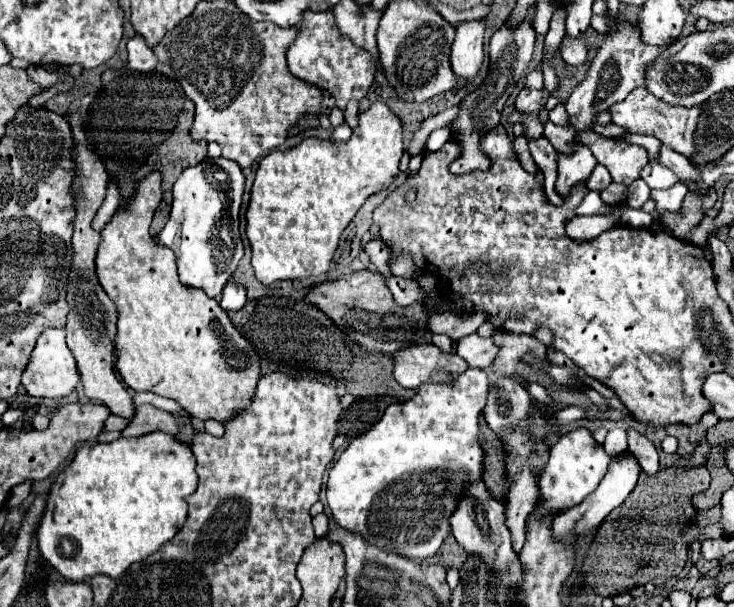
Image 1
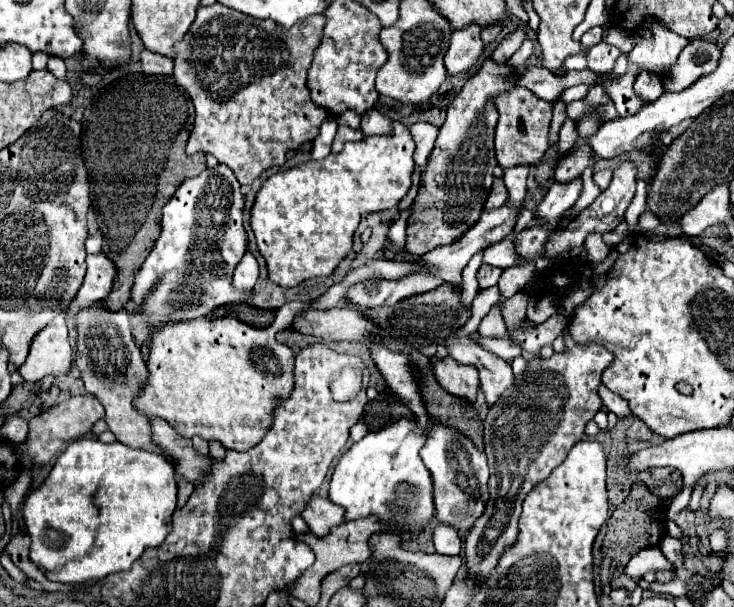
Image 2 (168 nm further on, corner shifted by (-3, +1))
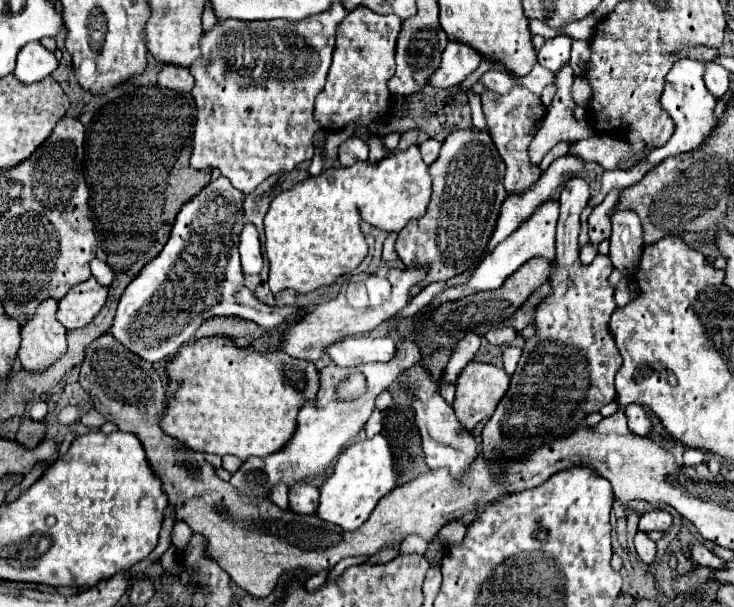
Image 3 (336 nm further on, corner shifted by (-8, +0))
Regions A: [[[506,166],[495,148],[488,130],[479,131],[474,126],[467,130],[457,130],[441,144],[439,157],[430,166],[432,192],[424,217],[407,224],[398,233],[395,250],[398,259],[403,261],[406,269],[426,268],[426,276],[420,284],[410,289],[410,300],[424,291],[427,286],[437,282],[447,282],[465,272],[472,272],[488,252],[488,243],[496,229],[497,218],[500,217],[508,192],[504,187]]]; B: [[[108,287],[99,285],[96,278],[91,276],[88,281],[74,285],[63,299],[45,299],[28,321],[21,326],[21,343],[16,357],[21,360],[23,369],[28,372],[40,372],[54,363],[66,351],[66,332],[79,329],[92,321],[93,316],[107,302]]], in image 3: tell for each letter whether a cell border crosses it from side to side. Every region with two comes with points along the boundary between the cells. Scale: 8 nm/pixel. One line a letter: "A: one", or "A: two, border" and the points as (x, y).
A: one
B: two, border (58, 300), (55, 318), (66, 331)

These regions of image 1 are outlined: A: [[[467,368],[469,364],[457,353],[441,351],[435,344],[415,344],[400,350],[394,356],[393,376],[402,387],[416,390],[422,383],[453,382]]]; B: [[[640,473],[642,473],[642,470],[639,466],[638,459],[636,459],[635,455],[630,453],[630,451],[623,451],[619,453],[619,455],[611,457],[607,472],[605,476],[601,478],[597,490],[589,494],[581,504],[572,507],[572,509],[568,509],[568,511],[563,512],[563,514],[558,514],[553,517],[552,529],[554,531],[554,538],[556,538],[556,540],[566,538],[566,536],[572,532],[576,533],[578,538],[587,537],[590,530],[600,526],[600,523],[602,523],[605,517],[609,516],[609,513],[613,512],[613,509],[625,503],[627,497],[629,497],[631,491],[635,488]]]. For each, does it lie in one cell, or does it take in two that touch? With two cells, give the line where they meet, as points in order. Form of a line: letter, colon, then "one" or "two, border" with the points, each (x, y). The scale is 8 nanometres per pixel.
A: one
B: one

